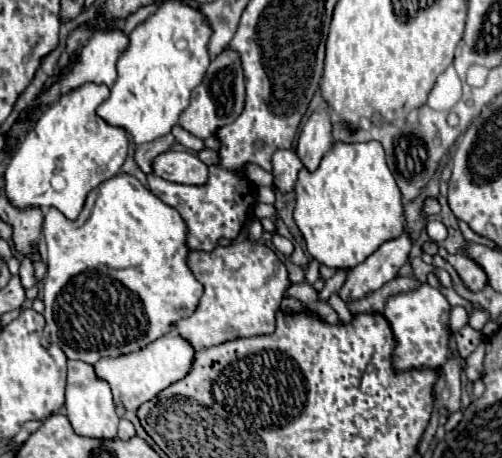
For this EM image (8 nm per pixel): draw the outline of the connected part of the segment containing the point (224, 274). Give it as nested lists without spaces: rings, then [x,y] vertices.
[[[244,228],[228,246],[216,246],[212,252],[190,252],[188,254],[188,268],[192,270],[196,280],[202,282],[204,294],[202,294],[194,314],[174,322],[174,330],[184,340],[188,340],[192,348],[202,350],[202,346],[210,348],[210,346],[218,346],[226,340],[274,332],[274,316],[280,310],[284,290],[290,286],[288,272],[286,272],[286,266],[278,260],[278,256],[268,246],[248,240],[248,228]]]

